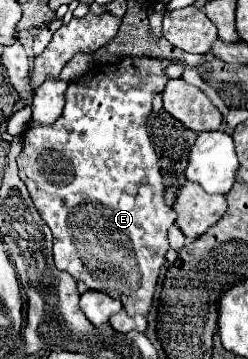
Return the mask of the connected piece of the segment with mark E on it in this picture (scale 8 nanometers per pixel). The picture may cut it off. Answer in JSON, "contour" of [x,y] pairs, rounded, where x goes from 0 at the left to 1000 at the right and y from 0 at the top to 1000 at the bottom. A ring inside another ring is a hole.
{"contour":[[[746,148],[722,164],[633,164],[633,159],[609,159],[609,153],[569,153],[569,159],[512,159],[512,164],[496,164],[480,175],[448,175],[448,181],[367,187],[343,209],[327,209],[319,220],[302,220],[302,226],[278,231],[278,242],[262,253],[254,315],[246,315],[246,326],[222,343],[165,348],[165,343],[117,337],[109,359],[85,376],[93,415],[85,415],[77,437],[69,437],[77,493],[109,515],[109,532],[125,543],[125,560],[133,560],[149,593],[198,627],[198,638],[214,649],[214,721],[222,721],[222,744],[238,755],[270,755],[294,777],[335,783],[359,805],[431,816],[440,827],[488,838],[496,844],[496,861],[512,872],[528,872],[528,877],[544,877],[544,872],[593,877],[601,861],[609,861],[617,816],[625,816],[625,794],[633,794],[633,772],[641,772],[641,755],[649,755],[649,744],[665,733],[665,705],[681,694],[673,638],[706,621],[706,588],[665,565],[665,515],[657,515],[657,493],[649,493],[649,476],[641,476],[649,465],[641,465],[633,432],[617,421],[609,387],[593,376],[593,326],[609,315],[609,287],[617,287],[617,270],[657,253],[673,220],[681,220],[665,209],[665,192],[681,181],[698,181],[698,175],[714,175],[714,181],[794,181],[810,164],[859,164],[859,159],[867,153],[851,153],[851,148],[835,148],[835,153],[762,153],[762,148]]]}

